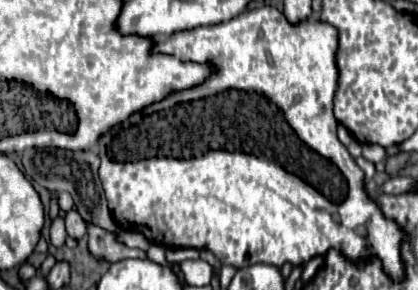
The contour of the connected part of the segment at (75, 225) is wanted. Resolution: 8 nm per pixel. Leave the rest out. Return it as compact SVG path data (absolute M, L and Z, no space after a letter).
M66 213L66 231L72 239L82 239L86 235L86 223L82 221L82 217L78 217L78 213Z

